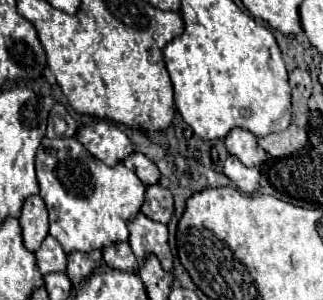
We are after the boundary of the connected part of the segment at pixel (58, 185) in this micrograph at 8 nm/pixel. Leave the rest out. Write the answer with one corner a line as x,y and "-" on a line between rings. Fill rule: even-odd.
43,137
37,149
35,169
41,189
39,195
49,211
49,233
61,243
61,247
67,253
71,251
87,253
93,249
103,249
105,245
115,241
127,241
129,237
127,221
139,213
141,201
145,197
145,185
139,181
139,177
133,171
125,169
125,165
121,163
117,163
115,167
101,163
75,137
57,137
57,139

